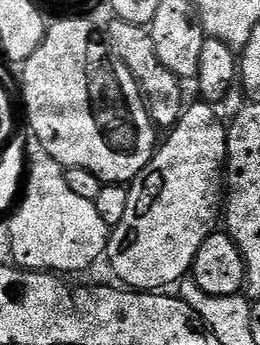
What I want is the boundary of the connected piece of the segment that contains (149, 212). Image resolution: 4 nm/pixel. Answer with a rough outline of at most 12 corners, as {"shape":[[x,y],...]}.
{"shape":[[189,104],[128,185],[106,261],[132,291],[217,232],[228,125]]}

